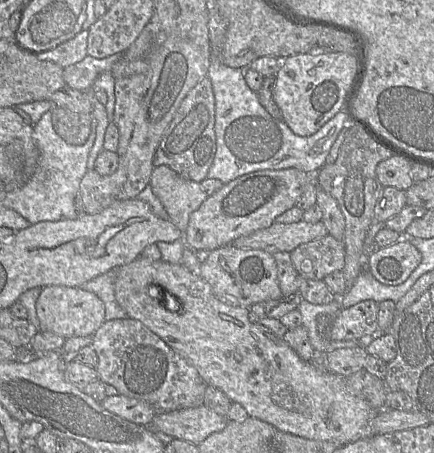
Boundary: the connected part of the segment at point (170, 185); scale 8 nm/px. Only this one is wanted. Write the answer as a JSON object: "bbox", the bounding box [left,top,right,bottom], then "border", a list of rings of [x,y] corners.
{"bbox":[150,166,208,234],"border":[[[168,166],[154,167],[150,185],[167,211],[170,221],[184,234],[189,217],[208,197],[200,183],[178,175]]]}

